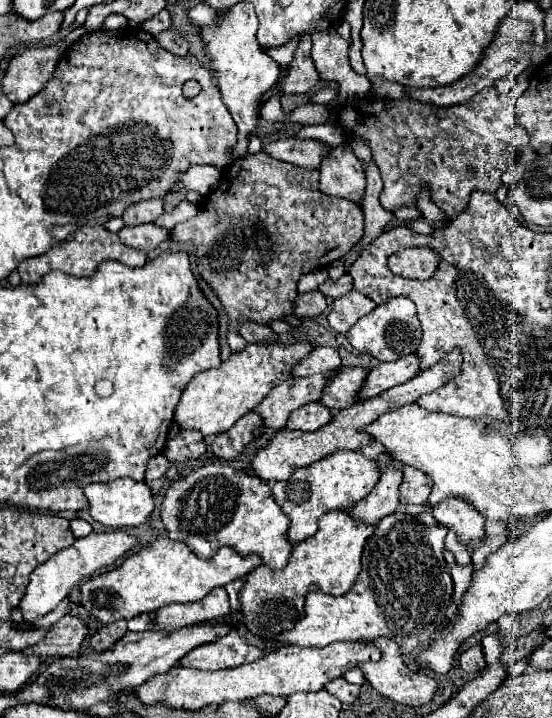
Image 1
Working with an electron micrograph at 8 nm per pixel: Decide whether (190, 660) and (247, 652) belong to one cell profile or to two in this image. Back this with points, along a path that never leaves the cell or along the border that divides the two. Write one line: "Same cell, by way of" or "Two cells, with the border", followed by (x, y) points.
Same cell, by way of (203, 650), (228, 641), (237, 641)

